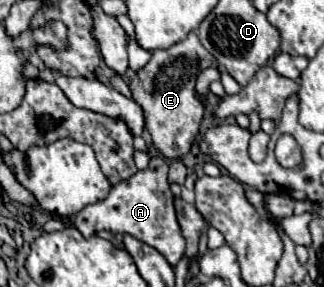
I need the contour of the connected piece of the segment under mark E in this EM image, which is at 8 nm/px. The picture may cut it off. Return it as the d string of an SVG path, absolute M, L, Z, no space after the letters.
M189 34L187 40L179 46L171 46L169 50L155 50L149 64L137 72L137 76L131 82L133 100L143 106L147 130L151 132L155 148L169 160L177 160L185 156L199 132L199 124L203 120L203 114L207 108L215 106L221 98L215 94L207 94L205 102L197 98L193 76L197 76L205 68L217 68L213 56L205 52L199 38L195 34Z

